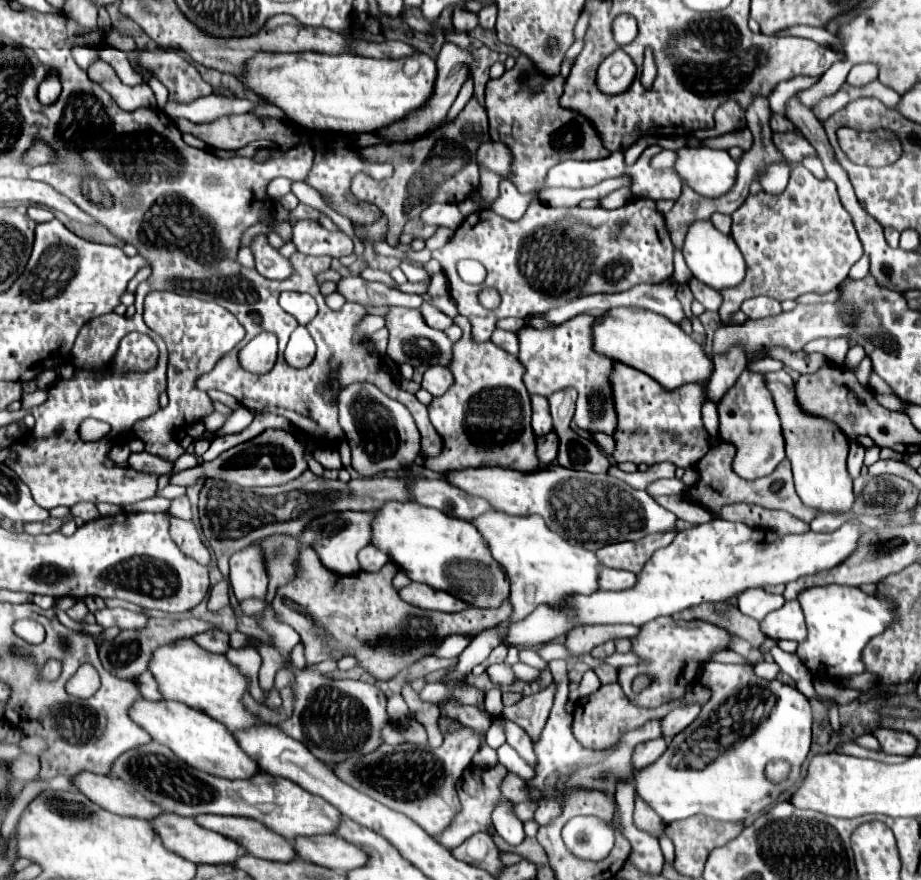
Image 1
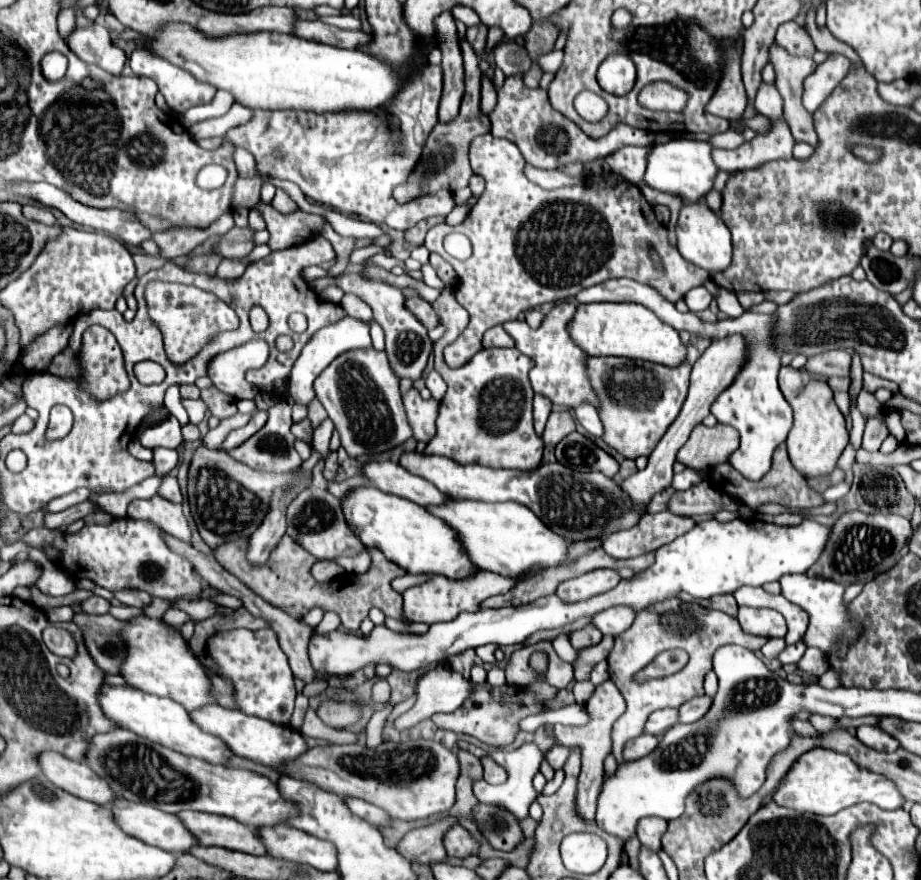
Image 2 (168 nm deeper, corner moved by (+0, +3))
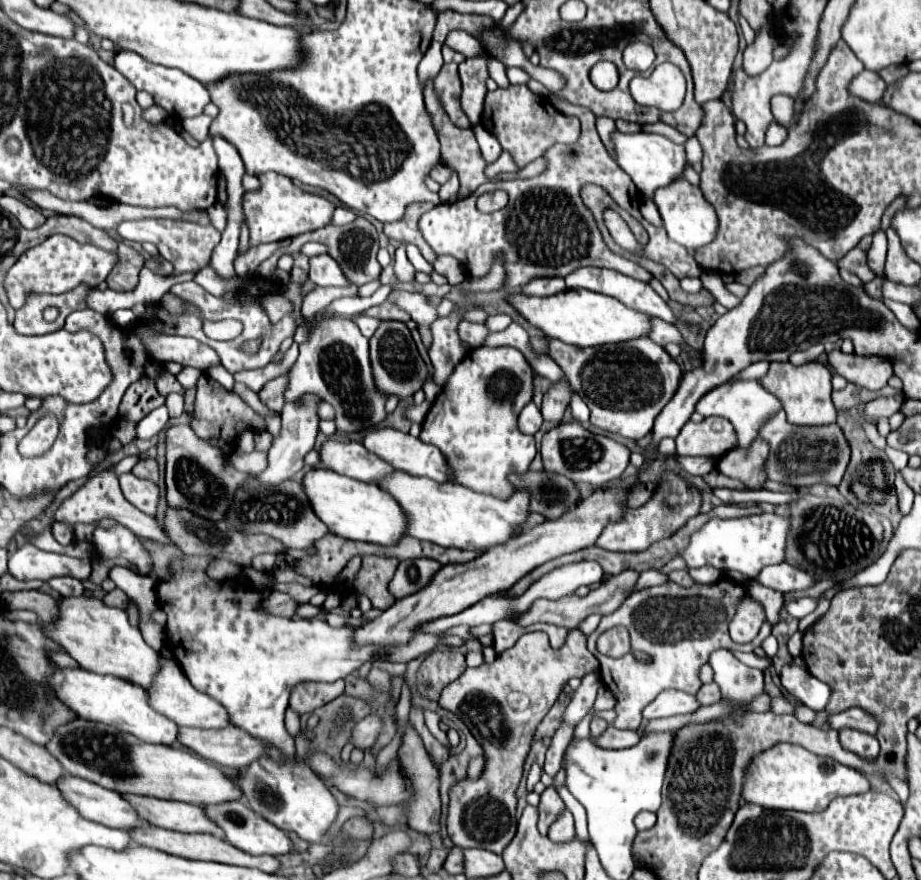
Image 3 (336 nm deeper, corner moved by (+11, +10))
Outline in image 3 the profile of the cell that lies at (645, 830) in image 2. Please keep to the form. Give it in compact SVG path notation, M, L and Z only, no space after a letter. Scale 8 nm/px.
M640 812L640 814L636 816L634 824L636 824L638 832L642 832L642 830L650 830L650 828L656 824L656 814L654 814L654 812Z

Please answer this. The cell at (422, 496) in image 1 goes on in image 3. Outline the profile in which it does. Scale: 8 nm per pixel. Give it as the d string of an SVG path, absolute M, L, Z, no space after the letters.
M328 440L322 446L320 454L322 454L322 462L330 470L362 482L378 482L394 472L394 468L388 462L368 452L358 442Z

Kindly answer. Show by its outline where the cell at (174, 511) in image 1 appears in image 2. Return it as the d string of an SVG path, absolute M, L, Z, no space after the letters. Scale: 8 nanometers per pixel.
M165 475L163 477L163 483L157 491L161 497L169 499L169 501L175 501L175 503L181 503L181 491L179 491L179 485L177 485L177 479L171 477L171 475Z

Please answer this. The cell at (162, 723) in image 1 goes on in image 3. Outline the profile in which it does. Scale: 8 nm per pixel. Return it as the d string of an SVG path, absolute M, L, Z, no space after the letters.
M64 668L58 670L56 676L50 678L50 686L56 696L84 720L98 720L104 724L112 724L122 732L130 732L146 742L158 744L174 744L178 742L178 724L168 720L166 716L158 714L148 700L148 692L130 684L128 680L116 676L100 676L94 672L86 672L84 668Z

